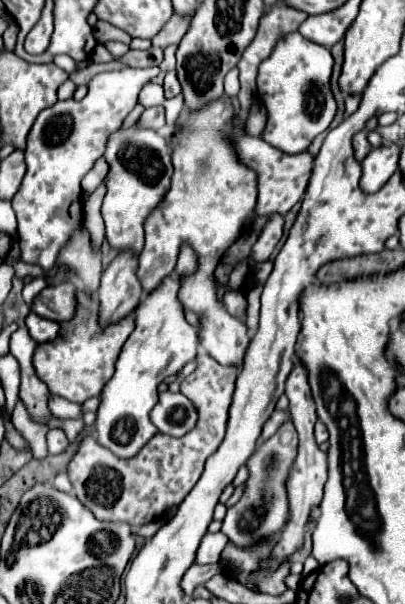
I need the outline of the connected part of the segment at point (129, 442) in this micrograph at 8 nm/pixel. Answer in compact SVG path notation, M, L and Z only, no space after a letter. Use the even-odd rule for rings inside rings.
M183 244L175 270L151 294L145 294L141 298L141 302L137 304L137 310L135 310L137 328L129 336L129 340L125 342L125 346L121 350L121 356L115 364L115 374L113 374L111 382L105 384L105 390L101 392L101 406L97 410L97 424L95 424L97 426L97 442L101 446L105 446L107 450L111 450L117 458L135 458L137 452L159 432L153 426L153 422L149 420L149 412L157 404L157 386L167 376L177 374L187 362L191 362L195 358L197 344L199 344L199 326L191 326L185 320L185 308L179 302L181 280L185 276L191 276L195 270L197 270L197 254L193 252L193 248L189 244Z

